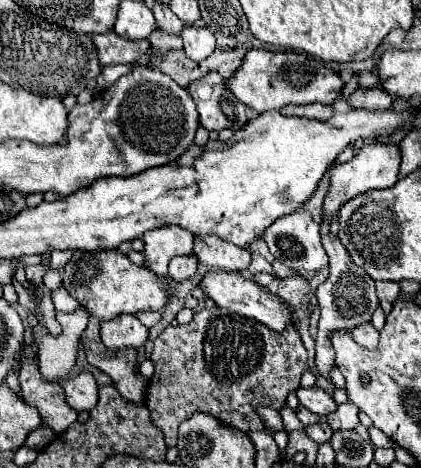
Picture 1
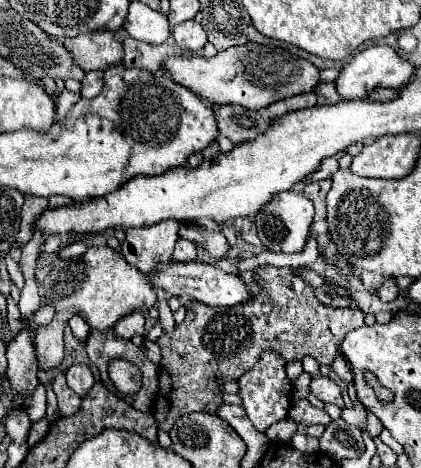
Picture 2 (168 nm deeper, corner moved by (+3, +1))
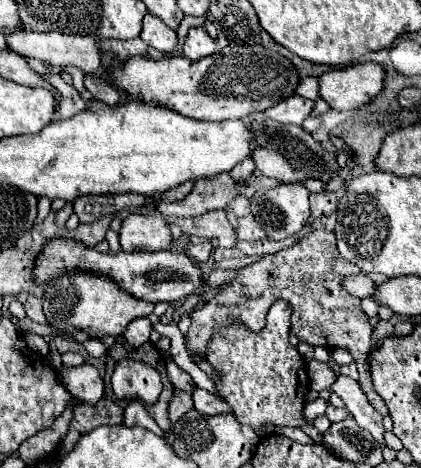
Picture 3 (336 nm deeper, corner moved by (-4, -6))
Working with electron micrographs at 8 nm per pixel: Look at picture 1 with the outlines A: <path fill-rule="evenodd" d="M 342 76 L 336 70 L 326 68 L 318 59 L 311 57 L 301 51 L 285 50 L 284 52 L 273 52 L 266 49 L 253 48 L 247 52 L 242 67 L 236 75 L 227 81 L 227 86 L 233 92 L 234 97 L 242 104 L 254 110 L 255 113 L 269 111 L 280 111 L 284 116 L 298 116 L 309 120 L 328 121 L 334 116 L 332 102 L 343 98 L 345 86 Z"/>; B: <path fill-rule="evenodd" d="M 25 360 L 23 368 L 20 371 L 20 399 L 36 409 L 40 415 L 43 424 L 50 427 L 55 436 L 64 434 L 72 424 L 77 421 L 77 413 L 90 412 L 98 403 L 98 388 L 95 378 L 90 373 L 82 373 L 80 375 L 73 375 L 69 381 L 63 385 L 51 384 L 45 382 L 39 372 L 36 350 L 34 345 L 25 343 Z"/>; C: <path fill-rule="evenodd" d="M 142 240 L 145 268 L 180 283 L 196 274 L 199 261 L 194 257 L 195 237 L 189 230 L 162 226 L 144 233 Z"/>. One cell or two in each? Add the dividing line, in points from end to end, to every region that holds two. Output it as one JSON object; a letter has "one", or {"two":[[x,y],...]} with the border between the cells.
{"A":{"two":[[330,105],[319,102],[304,105],[289,104],[279,110]]},"B":{"two":[[63,385],[65,403],[76,413]]},"C":{"two":[[193,255],[176,255],[168,263],[167,276]]}}

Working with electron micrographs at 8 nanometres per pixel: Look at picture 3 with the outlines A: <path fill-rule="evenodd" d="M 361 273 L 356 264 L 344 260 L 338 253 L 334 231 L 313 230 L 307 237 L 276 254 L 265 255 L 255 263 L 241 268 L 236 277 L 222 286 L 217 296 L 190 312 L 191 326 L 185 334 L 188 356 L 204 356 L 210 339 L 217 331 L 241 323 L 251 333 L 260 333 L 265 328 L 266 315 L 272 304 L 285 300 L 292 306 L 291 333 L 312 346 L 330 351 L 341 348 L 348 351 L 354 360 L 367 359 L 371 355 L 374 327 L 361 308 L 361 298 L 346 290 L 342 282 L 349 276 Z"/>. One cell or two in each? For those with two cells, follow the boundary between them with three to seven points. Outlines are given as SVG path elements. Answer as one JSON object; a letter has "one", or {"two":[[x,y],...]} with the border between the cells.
{"A":"one"}

